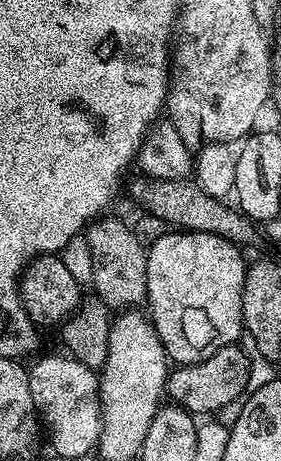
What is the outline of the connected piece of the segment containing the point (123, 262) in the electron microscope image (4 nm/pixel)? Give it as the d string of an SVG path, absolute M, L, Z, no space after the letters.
M99 218L85 229L94 259L93 291L111 310L134 310L146 299L146 253L134 232L122 220Z

